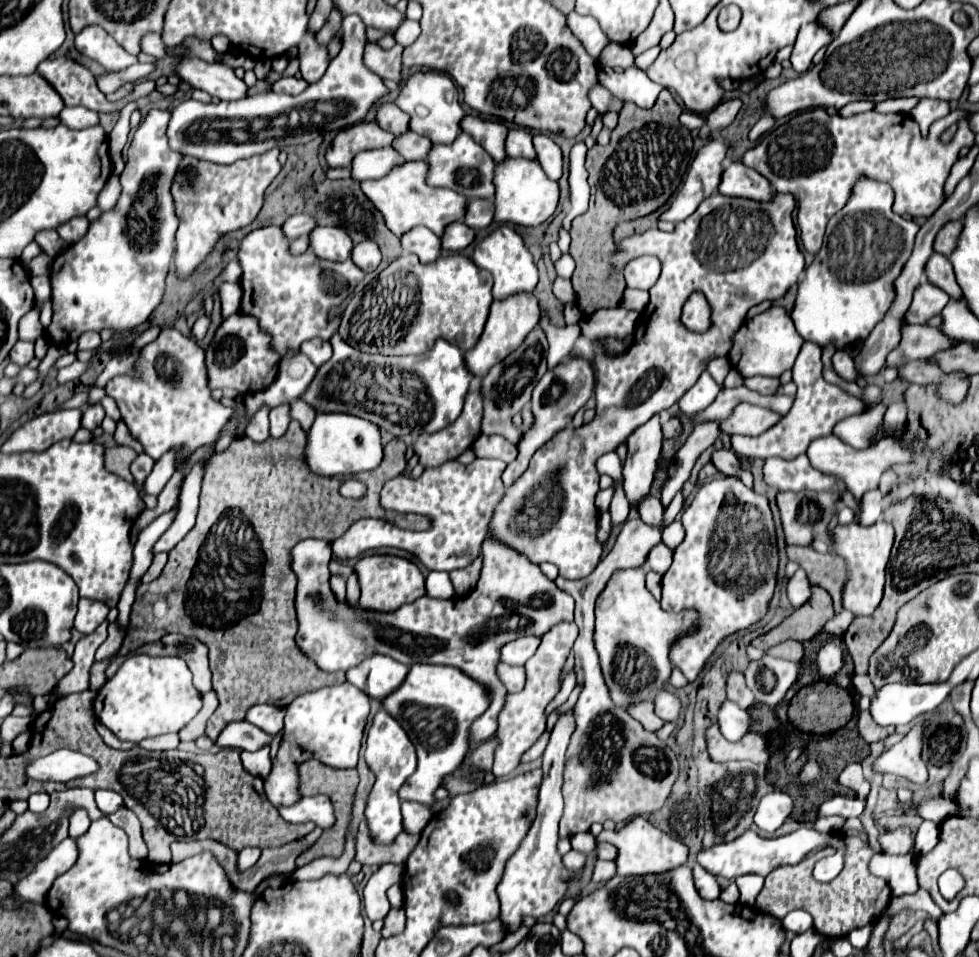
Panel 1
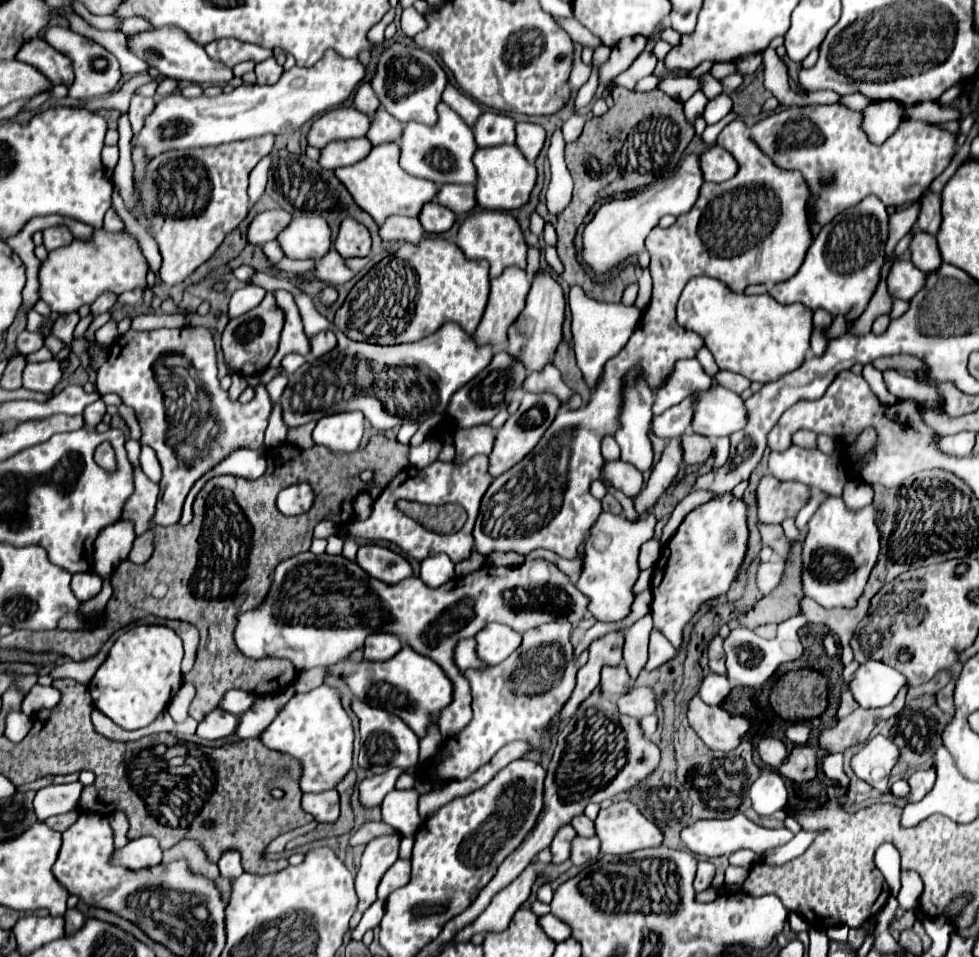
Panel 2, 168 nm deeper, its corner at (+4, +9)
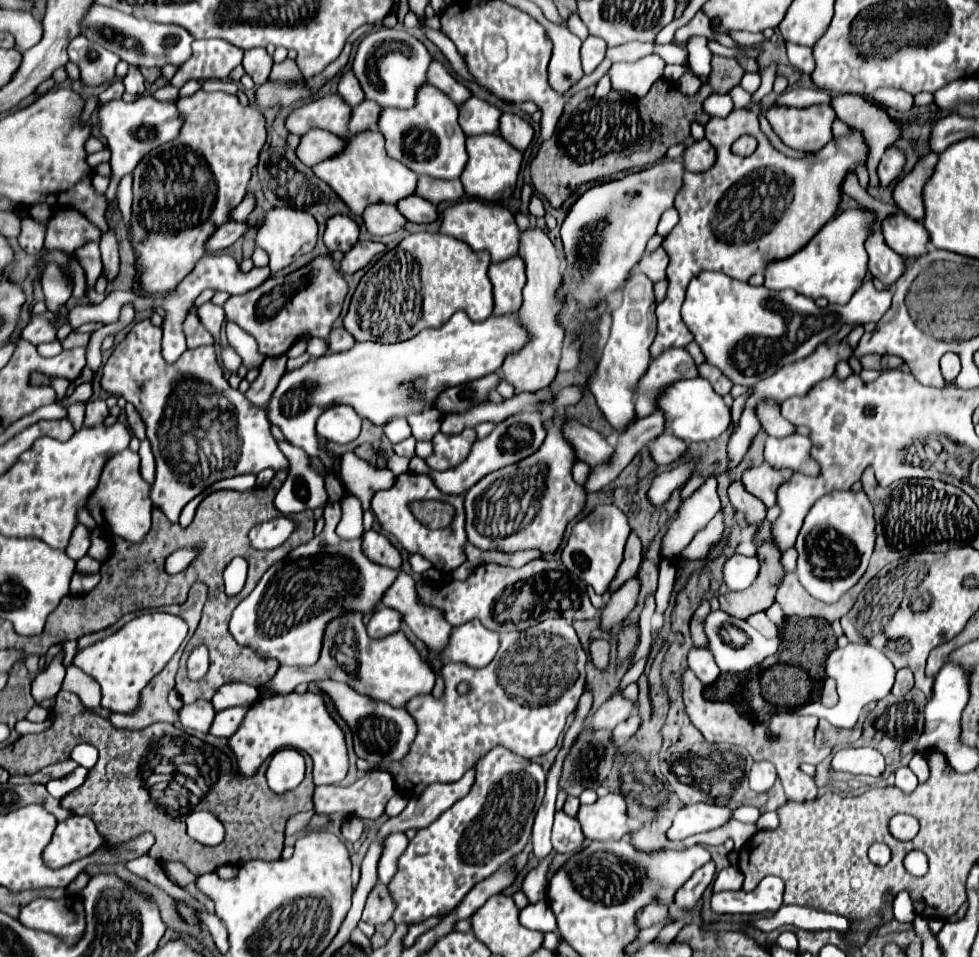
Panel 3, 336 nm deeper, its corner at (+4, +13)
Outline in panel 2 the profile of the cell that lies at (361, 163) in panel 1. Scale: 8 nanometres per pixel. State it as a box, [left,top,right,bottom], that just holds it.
[320,137,372,169]

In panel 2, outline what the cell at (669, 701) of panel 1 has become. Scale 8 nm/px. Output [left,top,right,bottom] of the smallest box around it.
[616,687,658,719]

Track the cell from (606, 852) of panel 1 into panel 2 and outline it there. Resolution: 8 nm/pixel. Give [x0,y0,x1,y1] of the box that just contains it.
[572,815,596,837]

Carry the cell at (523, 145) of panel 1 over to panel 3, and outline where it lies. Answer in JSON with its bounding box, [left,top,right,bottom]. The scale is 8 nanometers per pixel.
[458,97,500,135]

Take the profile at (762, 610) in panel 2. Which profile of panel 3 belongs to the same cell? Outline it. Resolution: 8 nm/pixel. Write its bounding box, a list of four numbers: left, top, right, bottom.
[718,519,784,619]

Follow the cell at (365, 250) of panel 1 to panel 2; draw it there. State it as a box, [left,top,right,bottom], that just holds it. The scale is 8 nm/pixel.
[334,219,372,257]

